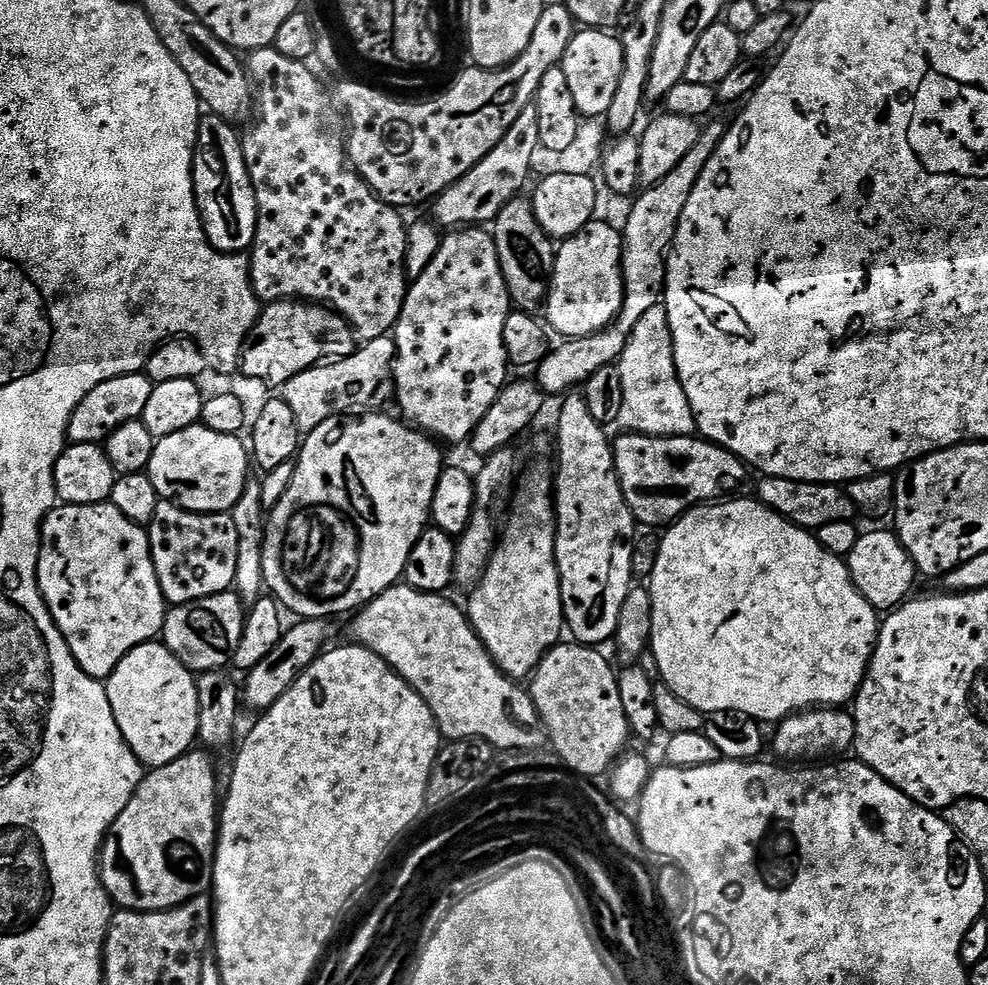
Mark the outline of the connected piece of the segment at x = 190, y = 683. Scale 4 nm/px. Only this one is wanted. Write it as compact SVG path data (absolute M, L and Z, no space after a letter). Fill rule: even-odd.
M162 642L139 644L111 674L106 681L110 710L114 710L114 722L122 730L122 738L130 750L149 769L161 768L174 762L179 756L185 756L198 740L198 690L196 676Z

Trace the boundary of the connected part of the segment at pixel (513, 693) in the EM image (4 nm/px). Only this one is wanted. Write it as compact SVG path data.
M403 582L395 584L351 617L351 639L383 658L424 699L445 741L485 740L496 750L539 749L545 743L546 733L529 689L514 682L492 661L486 646L472 629L465 609L451 604L448 598L438 592L419 592Z

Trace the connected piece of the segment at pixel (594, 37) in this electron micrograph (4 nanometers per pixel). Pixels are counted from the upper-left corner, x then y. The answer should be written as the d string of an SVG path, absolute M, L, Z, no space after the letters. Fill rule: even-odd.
M585 27L573 36L562 67L566 79L570 81L570 91L574 93L574 106L578 106L581 117L598 116L604 118L610 110L610 102L617 93L618 80L622 75L624 54L621 37L608 30Z

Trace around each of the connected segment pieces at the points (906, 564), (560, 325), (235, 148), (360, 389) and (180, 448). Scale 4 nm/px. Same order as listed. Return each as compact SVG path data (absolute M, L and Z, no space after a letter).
M865 531L858 538L858 546L850 550L846 563L856 588L866 598L866 602L870 602L877 610L895 610L913 595L912 587L918 581L916 563L902 546L895 531Z
M601 218L589 224L557 247L554 270L548 281L548 299L542 305L547 327L560 338L589 336L601 332L618 314L624 297L620 259L624 237L619 227L611 228Z
M201 115L196 131L196 146L192 150L192 185L196 191L196 205L209 244L220 252L244 254L251 249L256 237L256 195L252 179L246 170L241 133L236 133L232 128L235 127L220 116Z
M391 335L379 336L373 340L361 343L357 347L355 352L351 352L349 356L341 356L339 358L333 359L331 362L321 362L316 364L313 368L307 368L302 370L302 374L294 374L294 378L290 378L290 382L286 382L282 386L282 398L286 402L286 406L290 406L290 411L294 413L294 422L298 422L298 430L301 434L307 434L314 431L318 426L322 426L322 422L326 422L330 419L331 416L346 416L349 414L359 413L361 410L367 409L364 408L372 399L376 396L376 391L383 386L384 383L389 383L390 377L392 376L392 365L396 362L396 342Z
M195 424L192 428L186 430L178 430L178 434L170 434L169 436L161 436L156 441L156 449L148 463L146 474L154 482L154 490L158 490L161 501L177 504L179 508L184 508L188 512L227 512L231 513L232 507L238 502L238 498L242 498L242 490L248 485L250 473L248 473L248 460L250 464L250 452L246 447L245 441L240 436L231 436L230 434L218 434L214 430L205 428L203 424Z

